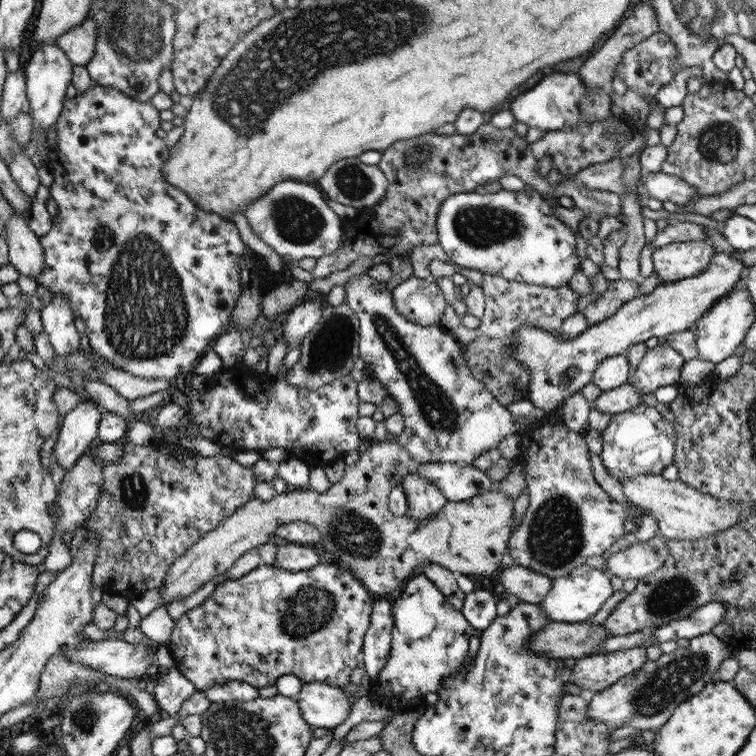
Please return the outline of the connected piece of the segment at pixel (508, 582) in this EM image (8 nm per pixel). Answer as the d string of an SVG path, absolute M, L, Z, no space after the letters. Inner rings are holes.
M520 565L502 567L496 582L508 595L517 596L521 601L538 604L550 591L553 579Z

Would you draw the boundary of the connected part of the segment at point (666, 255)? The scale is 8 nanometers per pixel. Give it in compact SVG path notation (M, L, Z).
M709 241L670 243L653 250L654 272L661 284L697 276L708 267L714 252Z

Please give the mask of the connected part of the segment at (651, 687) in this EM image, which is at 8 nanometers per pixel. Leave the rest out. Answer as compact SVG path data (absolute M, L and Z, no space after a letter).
M713 633L695 636L690 639L687 648L678 647L670 653L662 653L658 660L647 660L640 669L620 678L611 687L590 694L587 720L598 726L605 724L608 729L660 729L670 719L677 706L700 692L712 680L722 661L736 653L738 652L735 647L731 652L727 651L724 640Z

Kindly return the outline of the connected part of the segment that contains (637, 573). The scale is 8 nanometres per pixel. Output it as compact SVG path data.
M654 536L647 541L627 542L624 547L607 560L605 573L611 579L636 580L660 569L668 557L668 539Z

